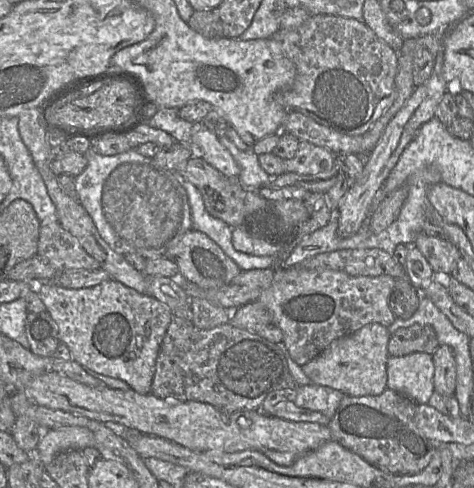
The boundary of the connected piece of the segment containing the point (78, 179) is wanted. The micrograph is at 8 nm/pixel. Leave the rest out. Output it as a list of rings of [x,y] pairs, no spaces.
[[[129,149],[113,156],[100,155],[94,151],[86,154],[88,163],[84,171],[74,177],[75,190],[78,201],[92,218],[100,236],[116,253],[123,256],[136,253],[145,259],[164,257],[168,244],[177,236],[194,229],[203,232],[212,239],[223,252],[231,258],[241,271],[252,269],[275,268],[275,259],[268,256],[257,256],[238,251],[232,243],[233,229],[224,221],[211,216],[204,205],[204,201],[197,187],[182,180],[177,173],[157,168],[152,159]]]

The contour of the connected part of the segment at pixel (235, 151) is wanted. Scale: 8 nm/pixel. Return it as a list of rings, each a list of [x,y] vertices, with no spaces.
[[[226,136],[218,137],[220,143],[230,152],[240,168],[237,181],[246,188],[258,190],[269,181],[270,175],[260,166],[258,155],[242,151]]]

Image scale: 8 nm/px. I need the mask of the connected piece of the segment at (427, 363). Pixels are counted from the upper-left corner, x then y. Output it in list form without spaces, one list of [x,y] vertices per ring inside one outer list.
[[[414,352],[404,356],[389,356],[387,388],[419,404],[427,404],[434,392],[432,355]]]

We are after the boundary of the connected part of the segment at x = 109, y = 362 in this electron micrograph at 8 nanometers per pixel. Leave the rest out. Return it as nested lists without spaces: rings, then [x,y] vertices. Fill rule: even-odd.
[[[113,279],[93,287],[69,289],[52,281],[39,283],[36,290],[59,330],[59,339],[70,350],[74,361],[99,374],[125,381],[139,394],[151,393],[156,361],[173,311],[149,294],[142,294]]]

